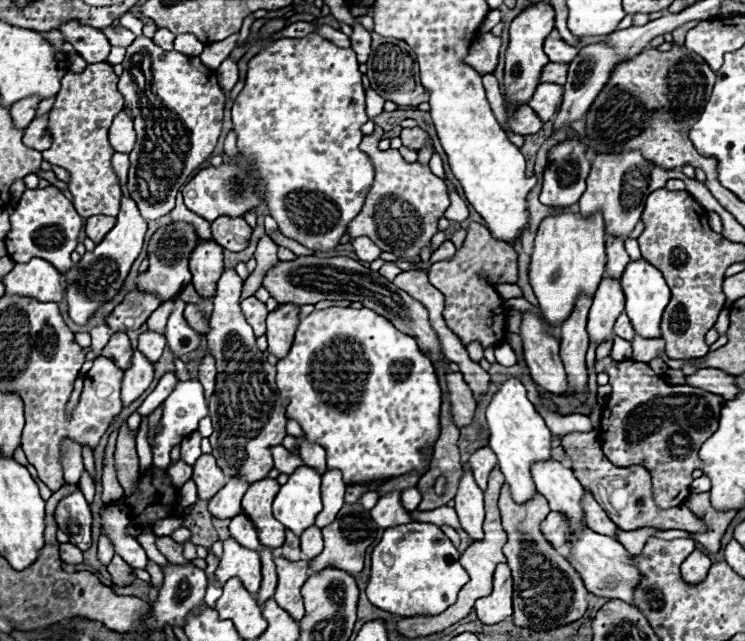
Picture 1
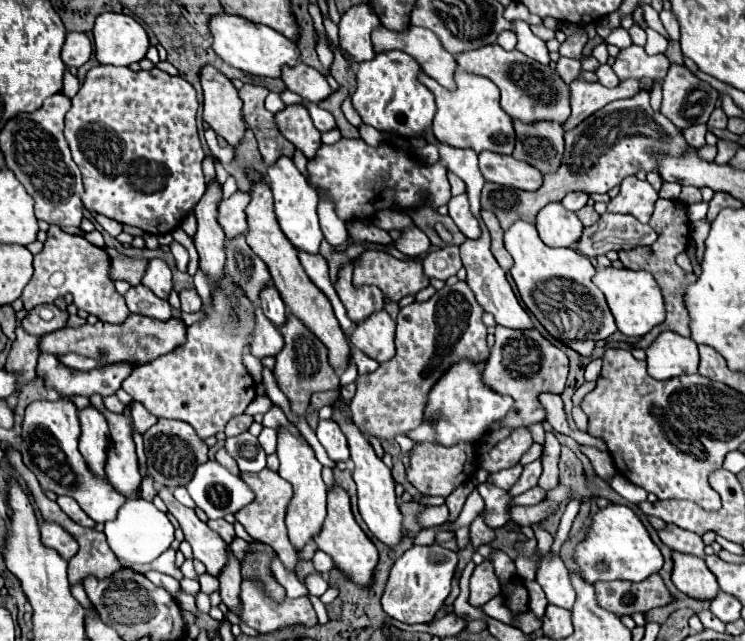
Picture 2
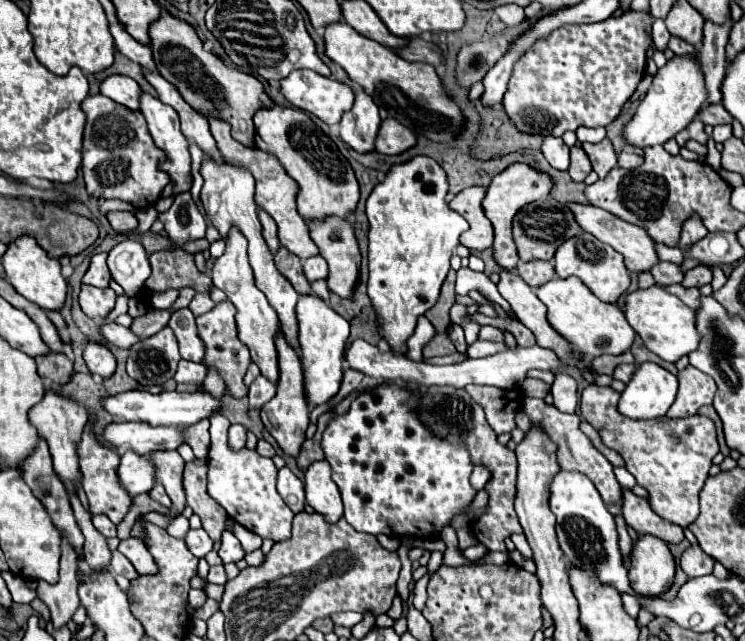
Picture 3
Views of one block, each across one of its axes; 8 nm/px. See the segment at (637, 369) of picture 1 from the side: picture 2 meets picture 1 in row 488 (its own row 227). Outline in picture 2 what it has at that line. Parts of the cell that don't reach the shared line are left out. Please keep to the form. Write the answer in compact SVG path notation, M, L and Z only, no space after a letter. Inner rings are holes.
M658 200L656 202L656 208L654 208L654 214L650 218L650 226L656 230L658 234L658 240L652 244L652 246L640 246L636 250L628 250L628 252L620 252L620 262L630 268L630 270L646 270L650 272L656 282L660 284L662 288L662 294L664 294L664 300L666 300L666 320L656 326L652 332L648 332L644 338L640 338L640 342L634 344L634 348L648 348L654 338L664 332L664 330L672 330L680 336L690 336L690 330L688 330L688 312L686 312L686 306L684 306L684 288L692 282L696 282L696 276L690 274L690 272L684 272L678 264L676 264L676 256L680 252L686 250L688 246L688 240L690 240L690 222L688 222L688 216L686 216L686 210L682 204L676 204L672 200Z

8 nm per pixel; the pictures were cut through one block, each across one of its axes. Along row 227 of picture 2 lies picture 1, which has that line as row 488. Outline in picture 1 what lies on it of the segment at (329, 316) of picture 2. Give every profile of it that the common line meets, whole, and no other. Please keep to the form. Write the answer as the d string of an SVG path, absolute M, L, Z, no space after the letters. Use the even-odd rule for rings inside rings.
M272 478L250 484L242 498L242 510L254 524L258 540L266 548L278 548L284 544L284 526L272 516L272 502L280 490L280 484Z

